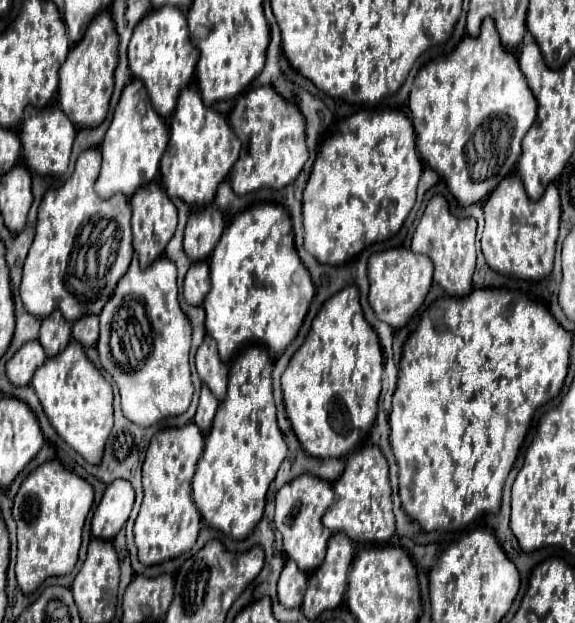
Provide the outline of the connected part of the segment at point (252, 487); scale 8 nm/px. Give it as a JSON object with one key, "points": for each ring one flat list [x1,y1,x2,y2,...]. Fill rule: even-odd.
{"points":[[265,346,245,348,235,358,229,370,227,396,219,404,191,482,191,494,203,520,233,540,245,540,261,520,265,494,287,454,287,444,275,418,271,368]]}

